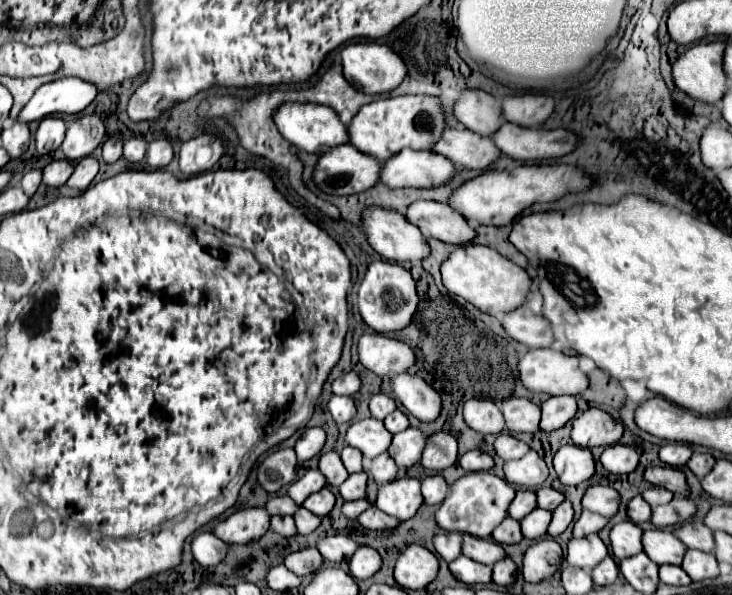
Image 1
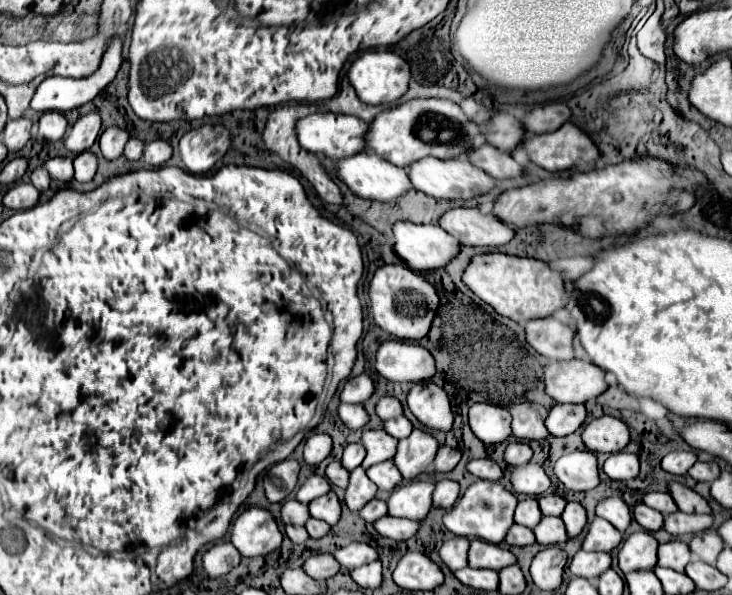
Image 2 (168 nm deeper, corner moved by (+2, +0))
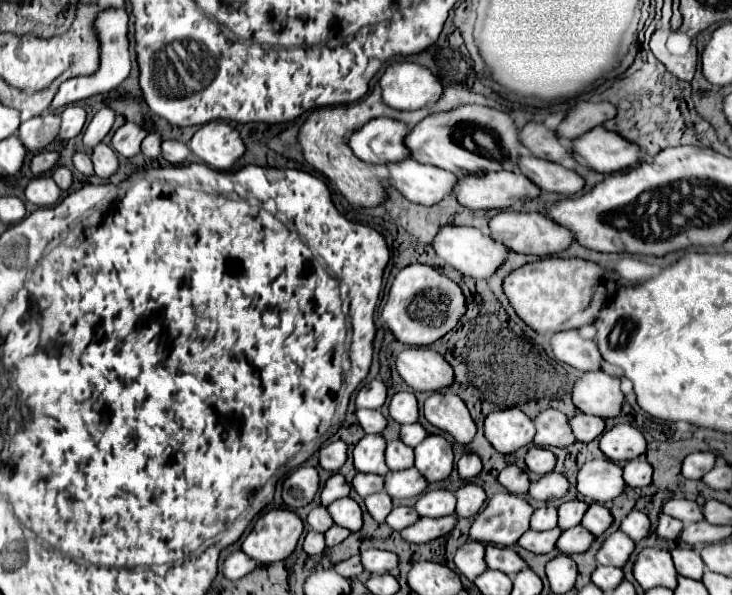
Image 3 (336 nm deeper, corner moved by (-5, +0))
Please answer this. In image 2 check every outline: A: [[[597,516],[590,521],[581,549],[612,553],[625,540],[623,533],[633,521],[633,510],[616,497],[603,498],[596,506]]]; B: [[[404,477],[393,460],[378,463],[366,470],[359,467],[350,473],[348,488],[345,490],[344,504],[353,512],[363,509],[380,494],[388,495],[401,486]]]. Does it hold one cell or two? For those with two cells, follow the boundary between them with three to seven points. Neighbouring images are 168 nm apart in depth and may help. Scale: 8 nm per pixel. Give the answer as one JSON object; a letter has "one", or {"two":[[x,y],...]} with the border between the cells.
{"A":{"two":[[596,516],[604,518],[622,534]]},"B":{"two":[[365,470],[365,474],[376,485],[379,492]]}}

